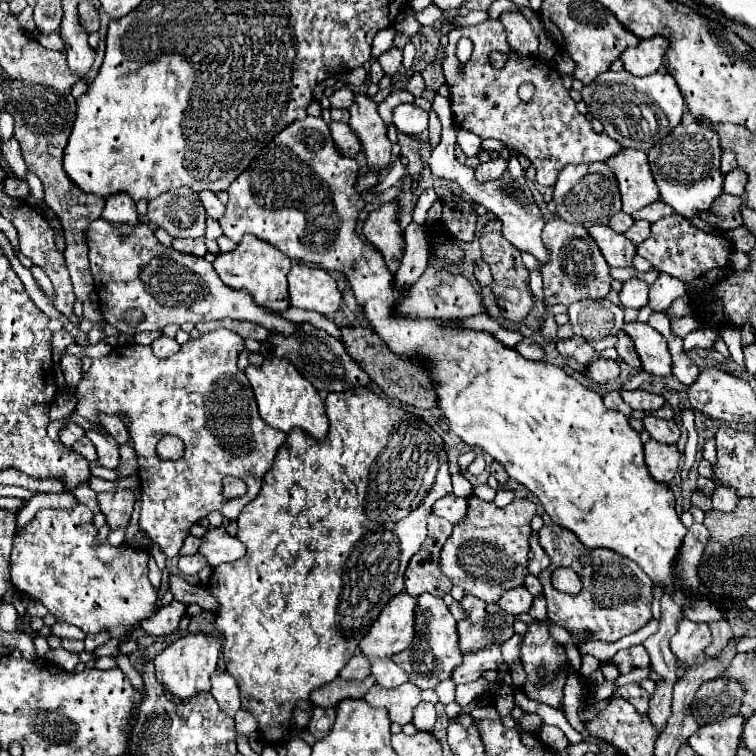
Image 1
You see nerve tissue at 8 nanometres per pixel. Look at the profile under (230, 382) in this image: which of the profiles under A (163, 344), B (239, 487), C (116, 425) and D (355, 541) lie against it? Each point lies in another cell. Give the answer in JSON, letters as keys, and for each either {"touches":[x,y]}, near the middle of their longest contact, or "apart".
{"A":{"touches":[163,358]},"B":{"touches":[239,495]},"C":{"touches":[117,417]},"D":{"touches":[263,477]}}

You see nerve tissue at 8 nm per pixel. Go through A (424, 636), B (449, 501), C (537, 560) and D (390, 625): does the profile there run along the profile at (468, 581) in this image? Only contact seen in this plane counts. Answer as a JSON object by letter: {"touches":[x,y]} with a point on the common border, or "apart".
{"A":"apart","B":{"touches":[467,513]},"C":{"touches":[528,553]},"D":"apart"}

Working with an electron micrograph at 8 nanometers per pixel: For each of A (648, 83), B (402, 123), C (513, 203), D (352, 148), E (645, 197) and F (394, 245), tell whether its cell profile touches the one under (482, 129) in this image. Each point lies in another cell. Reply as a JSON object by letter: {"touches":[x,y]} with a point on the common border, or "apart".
{"A":{"touches":[613,139]},"B":"apart","C":{"touches":[452,114]},"D":"apart","E":{"touches":[614,154]},"F":"apart"}

